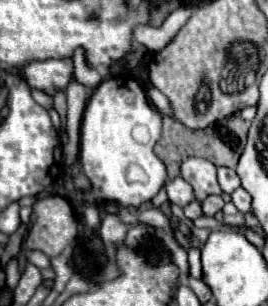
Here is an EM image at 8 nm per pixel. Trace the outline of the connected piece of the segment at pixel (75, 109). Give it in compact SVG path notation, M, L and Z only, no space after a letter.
M73 76L65 88L65 96L67 96L67 132L69 132L69 144L65 146L65 162L67 166L73 166L79 148L79 124L87 104L87 88L79 84Z

